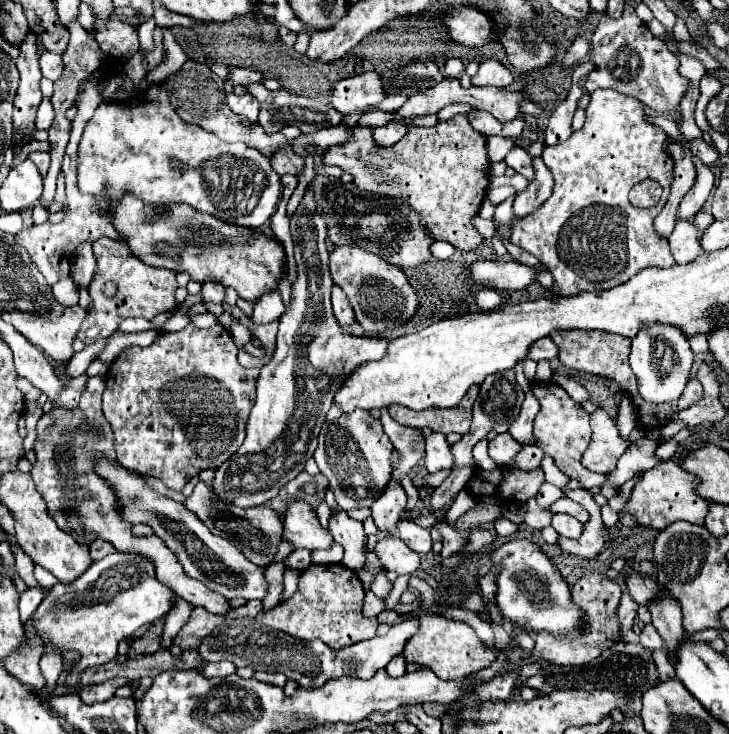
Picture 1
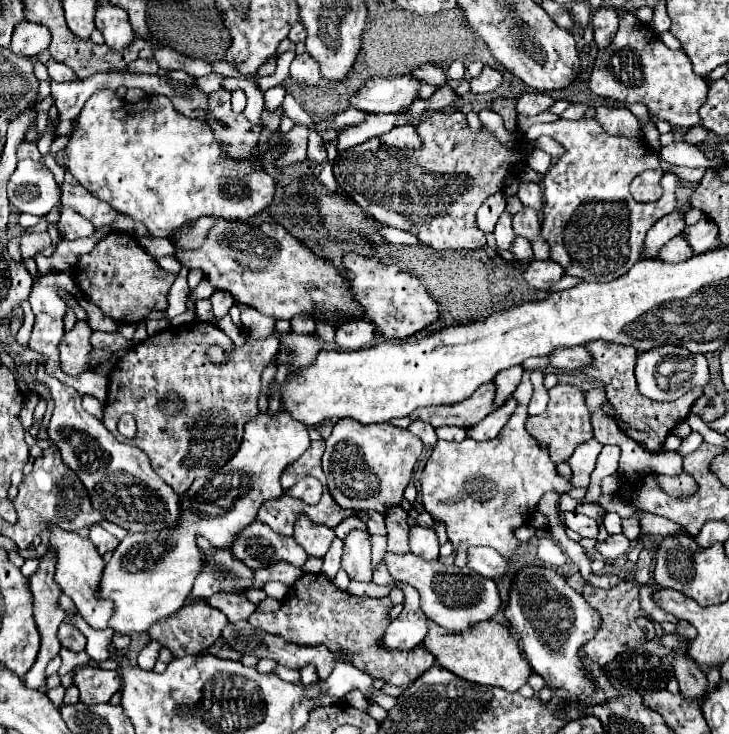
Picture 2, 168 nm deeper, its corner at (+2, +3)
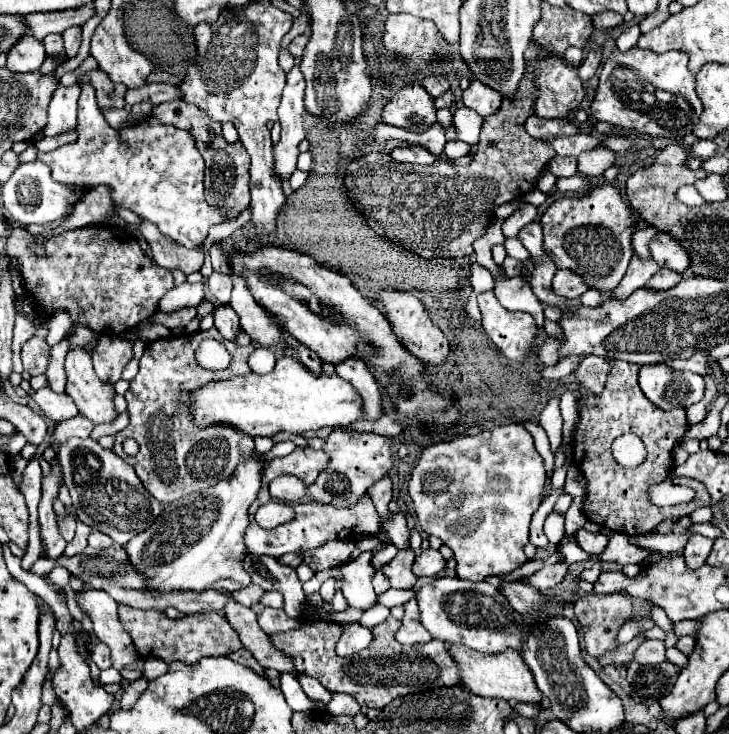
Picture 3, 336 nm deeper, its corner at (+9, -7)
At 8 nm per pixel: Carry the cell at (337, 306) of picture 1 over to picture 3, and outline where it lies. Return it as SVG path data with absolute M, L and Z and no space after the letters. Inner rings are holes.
M350 358L344 360L342 364L336 366L336 374L350 382L358 394L362 396L362 412L366 412L366 420L374 422L380 416L384 416L384 404L382 404L382 394L378 384L374 382L374 376L366 368L366 364L360 358Z

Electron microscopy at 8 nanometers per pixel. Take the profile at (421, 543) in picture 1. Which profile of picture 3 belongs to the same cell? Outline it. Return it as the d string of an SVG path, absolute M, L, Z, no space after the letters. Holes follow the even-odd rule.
M432 548L424 550L412 566L416 576L436 576L444 568L446 568L446 560L442 558L442 554L438 550L432 550Z

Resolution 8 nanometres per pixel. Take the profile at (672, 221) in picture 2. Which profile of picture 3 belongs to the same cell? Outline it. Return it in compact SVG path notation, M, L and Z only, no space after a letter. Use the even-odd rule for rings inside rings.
M636 254L632 256L626 276L620 280L618 288L614 288L614 292L610 294L610 298L614 300L626 300L626 296L630 296L634 290L642 288L646 284L646 280L650 280L652 274L658 272L658 264L654 264L654 260L646 260L642 262Z

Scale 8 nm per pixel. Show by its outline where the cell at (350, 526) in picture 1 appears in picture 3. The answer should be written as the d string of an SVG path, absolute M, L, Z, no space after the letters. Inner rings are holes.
M362 552L358 558L344 562L342 566L315 572L314 576L303 584L306 596L319 591L320 584L327 578L340 578L342 580L342 594L348 602L348 606L358 610L368 610L376 604L378 596L372 588L372 578L376 570L370 564L372 554Z

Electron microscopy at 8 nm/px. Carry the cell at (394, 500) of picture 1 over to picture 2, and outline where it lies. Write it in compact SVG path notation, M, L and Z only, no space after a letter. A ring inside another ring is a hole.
M389 506L389 510L385 510L383 518L385 518L385 526L387 526L387 550L393 554L409 552L407 512L401 506Z

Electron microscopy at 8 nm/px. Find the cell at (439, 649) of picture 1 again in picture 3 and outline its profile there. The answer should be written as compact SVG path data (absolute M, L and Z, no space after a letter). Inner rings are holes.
M452 646L450 648L454 660L460 666L460 678L462 684L476 696L488 696L488 698L504 698L504 700L518 700L518 702L530 702L540 704L542 692L538 692L534 684L534 676L530 668L526 668L526 662L522 660L522 654L516 650L506 650L502 654L482 654L474 652L466 646Z

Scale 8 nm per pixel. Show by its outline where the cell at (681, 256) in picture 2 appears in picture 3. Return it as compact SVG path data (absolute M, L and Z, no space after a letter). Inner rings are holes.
M660 268L660 270L646 282L644 288L650 286L650 290L670 290L670 288L674 288L674 284L678 284L680 280L682 280L682 276L680 276L678 272Z

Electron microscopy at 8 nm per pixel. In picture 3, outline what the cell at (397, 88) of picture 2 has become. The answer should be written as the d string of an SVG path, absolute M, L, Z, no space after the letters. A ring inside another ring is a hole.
M406 84L396 90L390 102L386 102L382 120L416 134L424 134L432 124L436 124L434 98L420 84Z

